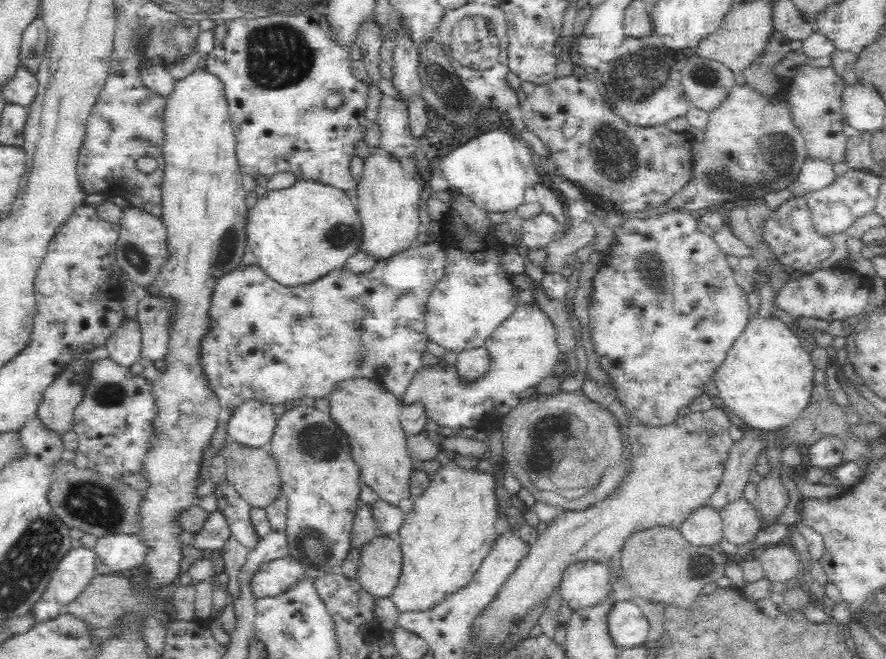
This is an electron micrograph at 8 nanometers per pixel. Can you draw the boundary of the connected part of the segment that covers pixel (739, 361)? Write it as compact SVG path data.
M756 314L750 317L742 334L735 340L714 379L718 396L737 422L759 431L776 431L786 428L808 406L814 388L814 370L811 355L802 349L796 333L788 325L772 314L768 318Z

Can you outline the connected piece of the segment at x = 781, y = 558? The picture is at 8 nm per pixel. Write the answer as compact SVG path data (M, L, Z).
M788 541L763 548L754 557L761 563L765 578L771 584L786 584L791 578L801 576L802 563Z

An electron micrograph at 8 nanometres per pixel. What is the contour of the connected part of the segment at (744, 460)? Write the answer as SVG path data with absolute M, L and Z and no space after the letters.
M743 436L737 440L729 452L729 459L725 464L723 479L714 495L706 504L715 510L724 508L728 502L738 500L744 496L745 488L750 483L750 470L756 466L758 454L768 449L763 440Z

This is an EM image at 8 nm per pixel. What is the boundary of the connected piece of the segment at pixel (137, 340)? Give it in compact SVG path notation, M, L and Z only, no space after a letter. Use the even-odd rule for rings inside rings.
M125 318L110 334L103 353L123 367L130 367L140 359L141 330L136 318Z

